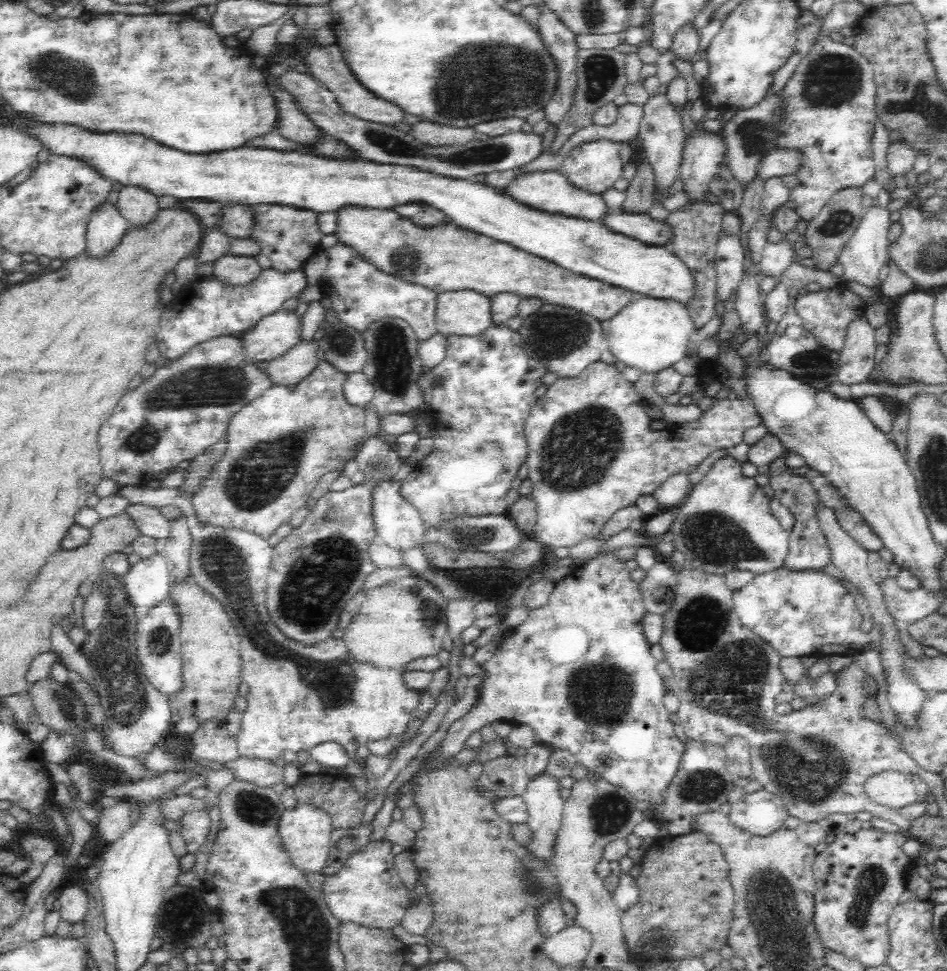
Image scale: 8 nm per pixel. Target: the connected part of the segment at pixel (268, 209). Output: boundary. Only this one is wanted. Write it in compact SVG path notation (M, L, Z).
M254 203L249 207L253 214L250 240L259 246L260 253L270 259L270 268L282 272L302 269L322 249L320 239L323 232L316 222L317 212L280 203Z

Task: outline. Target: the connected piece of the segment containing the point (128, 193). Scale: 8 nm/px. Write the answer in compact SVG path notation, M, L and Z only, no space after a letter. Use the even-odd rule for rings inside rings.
M136 186L123 187L119 193L116 207L129 226L140 228L156 220L160 208L154 194Z

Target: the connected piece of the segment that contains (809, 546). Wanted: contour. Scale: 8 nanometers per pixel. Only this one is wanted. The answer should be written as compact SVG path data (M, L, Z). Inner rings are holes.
M784 454L770 462L769 478L770 485L774 488L774 497L780 499L784 506L794 513L795 526L789 533L789 550L784 560L784 567L792 571L821 571L824 566L831 564L830 548L828 541L824 537L824 532L820 531L820 525L815 517L815 504L820 501L814 487L808 480L808 475L800 476L788 472Z

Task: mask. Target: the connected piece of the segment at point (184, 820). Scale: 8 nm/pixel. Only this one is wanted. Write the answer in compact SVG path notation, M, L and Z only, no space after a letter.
M194 810L184 814L180 820L180 836L186 842L186 852L196 853L205 842L211 827L209 813L206 810Z

